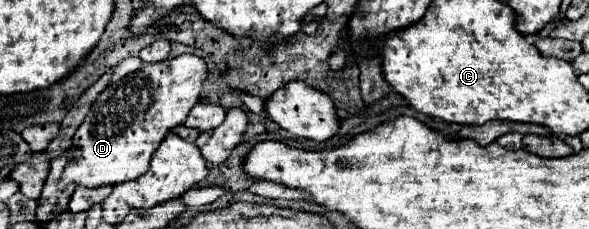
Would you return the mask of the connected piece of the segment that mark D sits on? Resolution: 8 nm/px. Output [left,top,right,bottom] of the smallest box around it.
[59,55,207,189]

